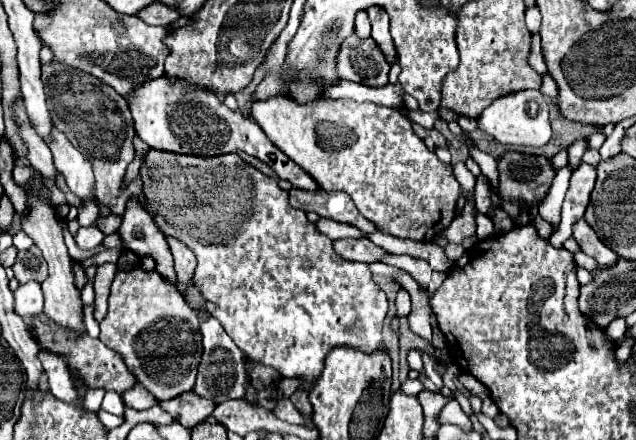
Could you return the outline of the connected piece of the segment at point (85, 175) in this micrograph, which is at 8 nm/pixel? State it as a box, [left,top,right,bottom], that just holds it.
[49,128,97,202]

